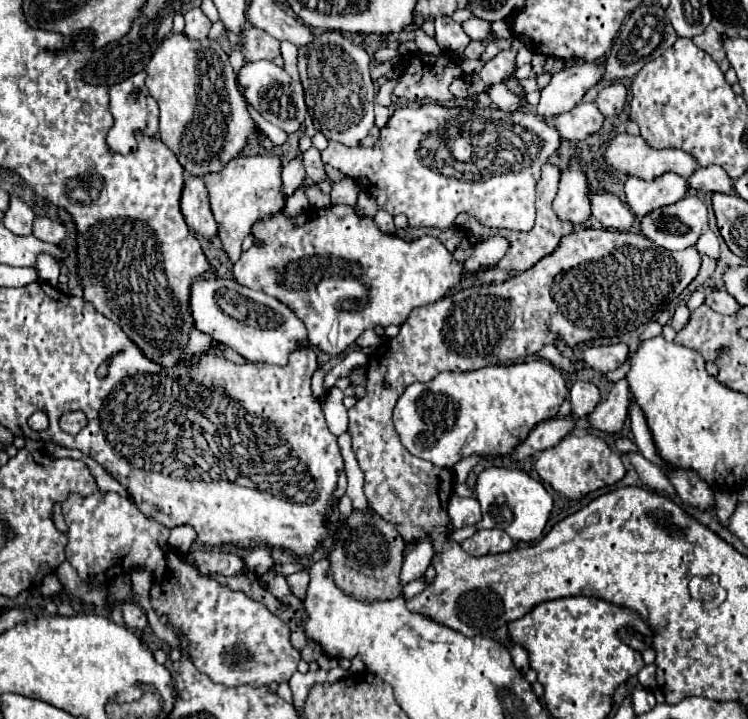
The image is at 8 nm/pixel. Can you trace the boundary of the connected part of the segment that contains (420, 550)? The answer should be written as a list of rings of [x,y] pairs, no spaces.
[[[429,537],[421,543],[417,543],[407,555],[405,555],[405,561],[403,561],[403,569],[401,569],[401,583],[407,585],[415,579],[419,579],[429,563],[431,563],[431,557],[433,557],[433,545],[429,541]]]

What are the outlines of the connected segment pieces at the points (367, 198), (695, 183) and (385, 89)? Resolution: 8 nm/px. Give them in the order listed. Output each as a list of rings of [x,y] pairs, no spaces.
[[[361,193],[359,199],[357,199],[355,209],[357,209],[357,215],[363,215],[363,217],[375,217],[375,213],[377,213],[377,203],[375,203],[375,199],[373,199],[371,195]]]
[[[713,165],[713,167],[699,167],[689,179],[687,179],[687,187],[693,191],[711,191],[711,193],[729,193],[731,191],[731,179],[729,175]]]
[[[387,81],[381,89],[379,89],[379,93],[377,93],[377,97],[375,97],[375,103],[377,105],[383,105],[383,107],[389,107],[393,101],[391,101],[391,91],[393,91],[393,83],[391,81]]]

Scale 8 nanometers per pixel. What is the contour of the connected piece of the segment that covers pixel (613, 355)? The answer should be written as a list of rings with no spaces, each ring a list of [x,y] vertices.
[[[611,343],[611,345],[595,345],[585,347],[581,351],[581,359],[601,375],[615,371],[619,365],[627,361],[627,345],[625,343]]]

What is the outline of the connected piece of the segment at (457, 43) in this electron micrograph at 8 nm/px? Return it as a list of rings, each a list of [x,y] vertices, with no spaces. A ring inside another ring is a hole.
[[[437,17],[435,41],[441,47],[441,51],[449,55],[463,55],[465,47],[471,43],[471,37],[463,31],[461,23],[455,23],[451,17]]]

